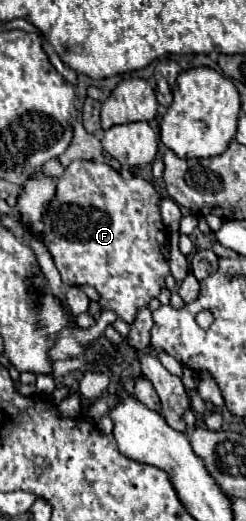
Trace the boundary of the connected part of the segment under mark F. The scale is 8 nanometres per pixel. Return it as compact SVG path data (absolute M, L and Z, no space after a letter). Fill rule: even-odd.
M75 160L71 162L63 176L57 178L57 190L55 190L55 196L53 200L47 204L47 210L43 214L43 244L49 248L53 260L55 260L55 266L61 274L61 280L65 286L93 286L99 294L101 294L101 300L97 304L91 304L89 306L89 312L99 316L103 310L113 310L121 320L125 322L133 322L135 320L135 314L141 306L147 306L151 298L157 298L159 296L159 290L161 286L165 284L165 276L169 274L169 250L167 250L167 228L163 226L161 222L161 214L159 214L159 202L161 202L161 196L159 192L153 188L151 182L143 180L143 178L131 178L131 180L125 180L119 176L117 170L113 170L111 166L107 164L97 164L97 162L87 162L87 160Z

